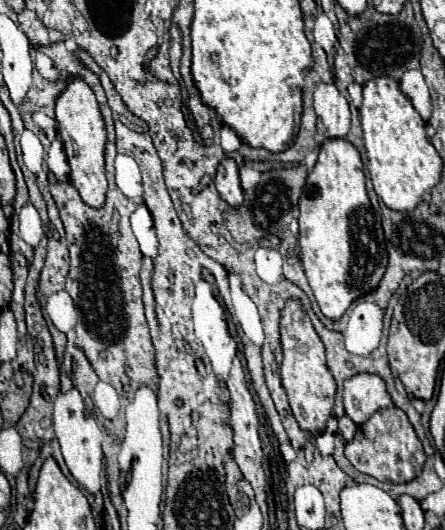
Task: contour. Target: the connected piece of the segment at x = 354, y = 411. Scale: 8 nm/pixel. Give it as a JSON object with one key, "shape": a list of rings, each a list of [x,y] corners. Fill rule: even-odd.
{"shape":[[[357,374],[345,382],[343,392],[345,414],[361,426],[371,418],[373,412],[381,408],[391,408],[393,402],[385,390],[385,382],[373,374]]]}

